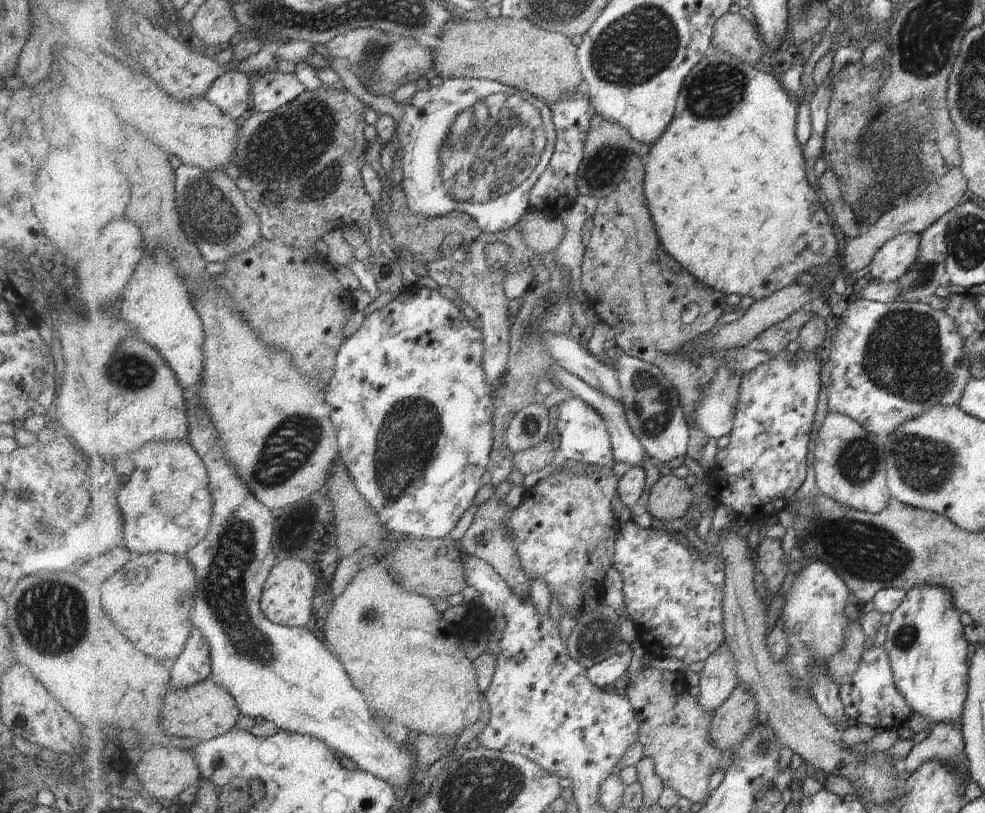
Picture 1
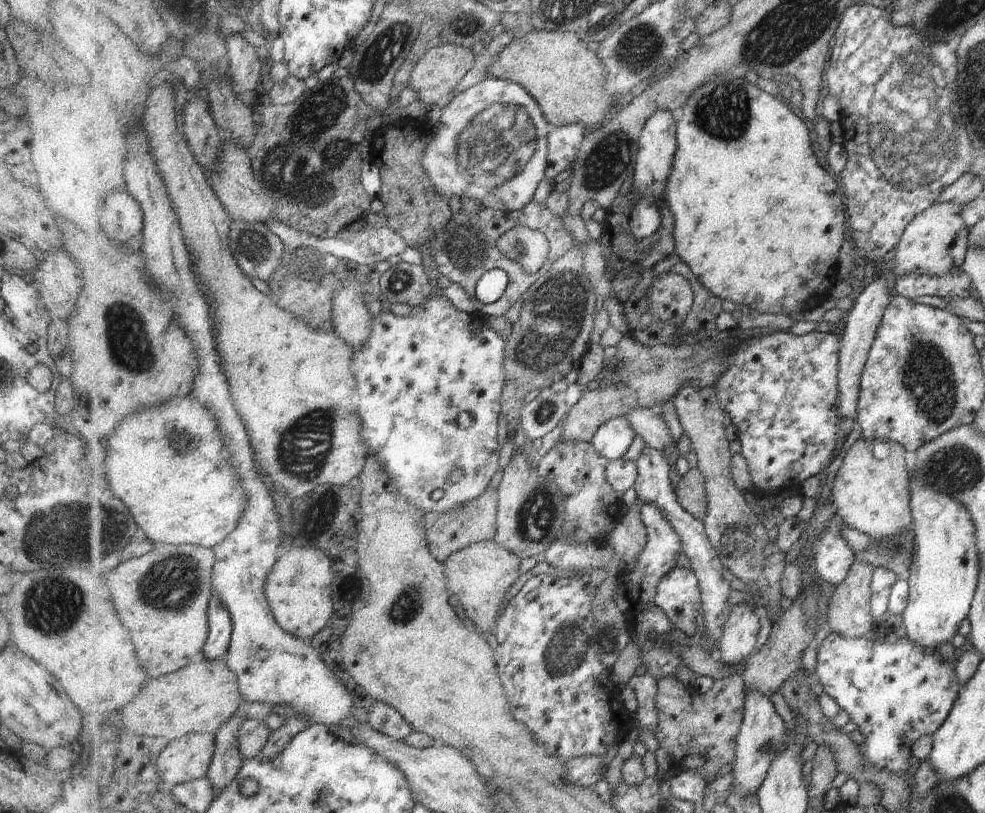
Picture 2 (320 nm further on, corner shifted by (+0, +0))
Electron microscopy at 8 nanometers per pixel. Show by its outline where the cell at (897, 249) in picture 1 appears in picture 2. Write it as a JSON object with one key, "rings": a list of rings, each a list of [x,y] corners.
{"rings":[[[943,202],[933,204],[917,214],[912,222],[909,222],[900,242],[897,242],[894,256],[891,259],[893,262],[891,272],[896,277],[903,276],[903,274],[915,274],[941,278],[943,274],[960,270],[964,260],[968,229],[961,224],[959,210],[960,206],[957,204]]]}

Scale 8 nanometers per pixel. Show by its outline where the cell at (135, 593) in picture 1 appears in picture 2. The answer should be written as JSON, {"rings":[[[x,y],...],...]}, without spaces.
{"rings":[[[169,544],[155,546],[155,552],[123,560],[121,566],[107,573],[117,614],[121,622],[129,626],[133,642],[137,642],[137,660],[148,678],[159,678],[206,659],[204,646],[209,636],[207,610],[213,592],[211,576],[215,566],[213,549]]]}

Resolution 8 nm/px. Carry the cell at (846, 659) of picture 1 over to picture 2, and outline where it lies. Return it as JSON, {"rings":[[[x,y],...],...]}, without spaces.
{"rings":[[[855,560],[848,578],[836,586],[834,595],[830,599],[828,606],[827,623],[834,633],[843,638],[861,638],[869,634],[875,627],[873,626],[874,616],[871,612],[872,581],[874,570],[871,564],[863,560]]]}

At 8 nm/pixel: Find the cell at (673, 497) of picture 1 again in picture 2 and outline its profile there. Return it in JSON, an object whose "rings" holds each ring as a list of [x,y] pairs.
{"rings":[[[698,467],[681,477],[674,489],[677,500],[684,510],[699,521],[707,518],[709,508],[707,508],[708,495],[705,494],[705,478]]]}

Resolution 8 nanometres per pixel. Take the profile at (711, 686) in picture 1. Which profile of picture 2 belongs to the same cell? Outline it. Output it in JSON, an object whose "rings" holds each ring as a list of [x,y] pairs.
{"rings":[[[741,602],[731,609],[719,650],[712,653],[713,658],[732,666],[741,664],[745,658],[749,659],[749,654],[756,648],[761,630],[761,620],[754,612],[755,608],[747,602]]]}

